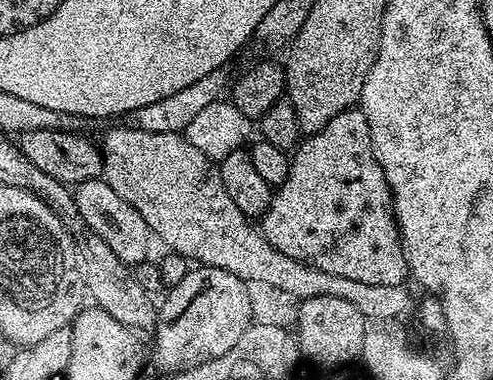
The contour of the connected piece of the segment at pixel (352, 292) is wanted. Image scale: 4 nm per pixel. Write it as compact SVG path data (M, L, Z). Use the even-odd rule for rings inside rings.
M120 127L120 129L111 129L104 135L103 141L101 140L101 148L103 151L103 176L102 180L109 183L109 187L113 187L113 191L117 191L117 195L121 195L121 199L125 199L125 203L129 203L138 213L141 215L141 219L145 219L148 229L156 238L159 237L167 244L166 248L172 252L179 253L187 260L195 262L196 264L217 266L218 269L229 271L230 274L237 275L242 281L263 281L277 289L281 289L285 294L292 299L302 301L305 299L313 298L315 296L331 296L339 297L341 299L347 299L351 303L355 304L361 309L362 313L369 321L375 321L381 323L386 317L393 317L393 315L403 315L406 313L408 316L412 316L415 311L415 301L411 299L408 291L404 286L400 285L387 285L387 284L367 284L360 283L353 279L346 279L344 276L333 275L332 272L321 271L319 268L314 268L309 264L305 264L304 261L293 259L291 256L285 255L284 252L278 252L276 248L272 247L270 243L262 236L262 234L255 228L251 227L252 222L243 216L243 212L237 207L232 199L229 198L229 193L225 190L224 180L221 179L218 164L207 158L199 149L193 147L191 143L181 133L166 133L165 135L156 135L153 131L137 131L136 129L128 129L126 127Z

